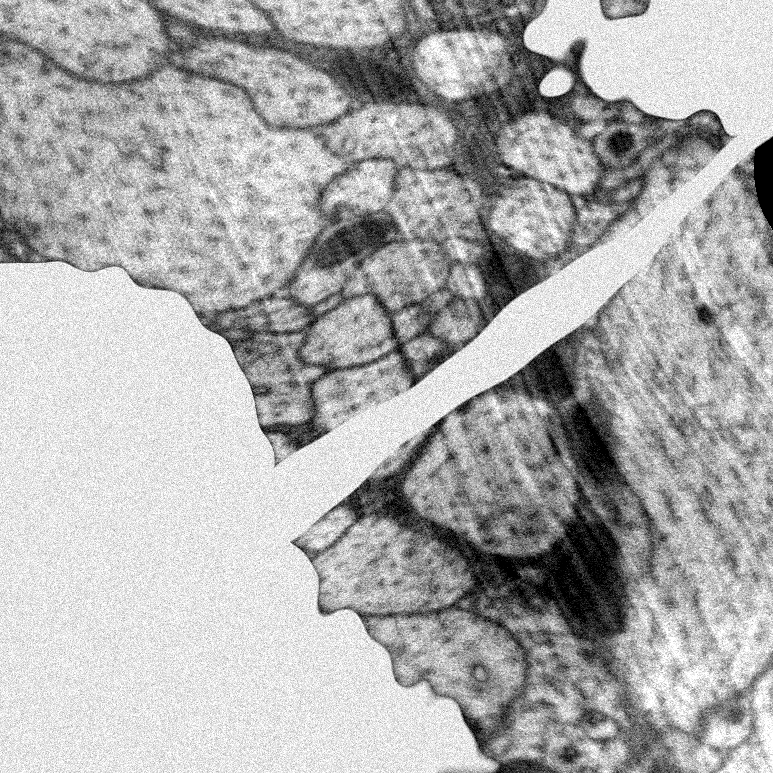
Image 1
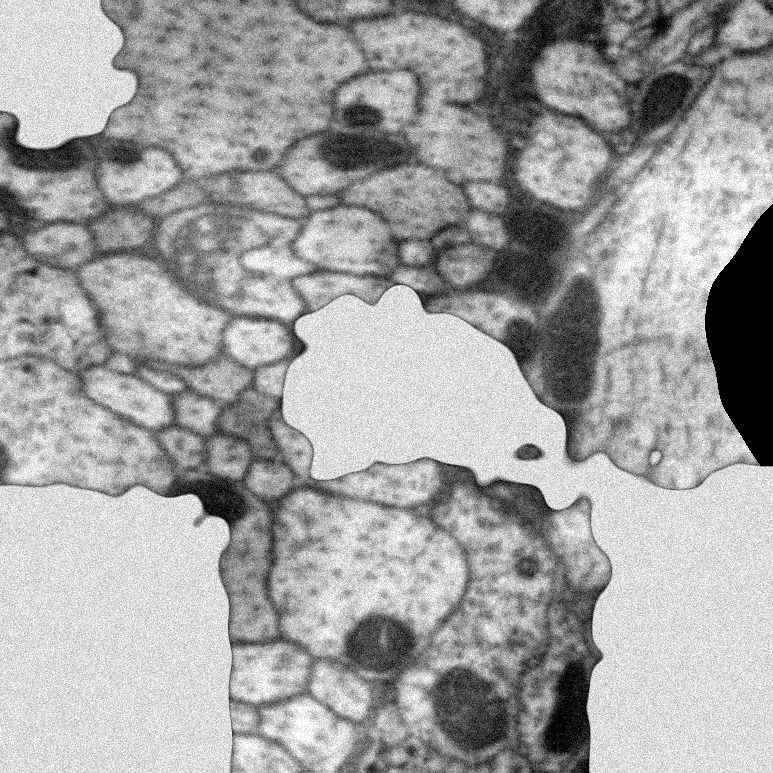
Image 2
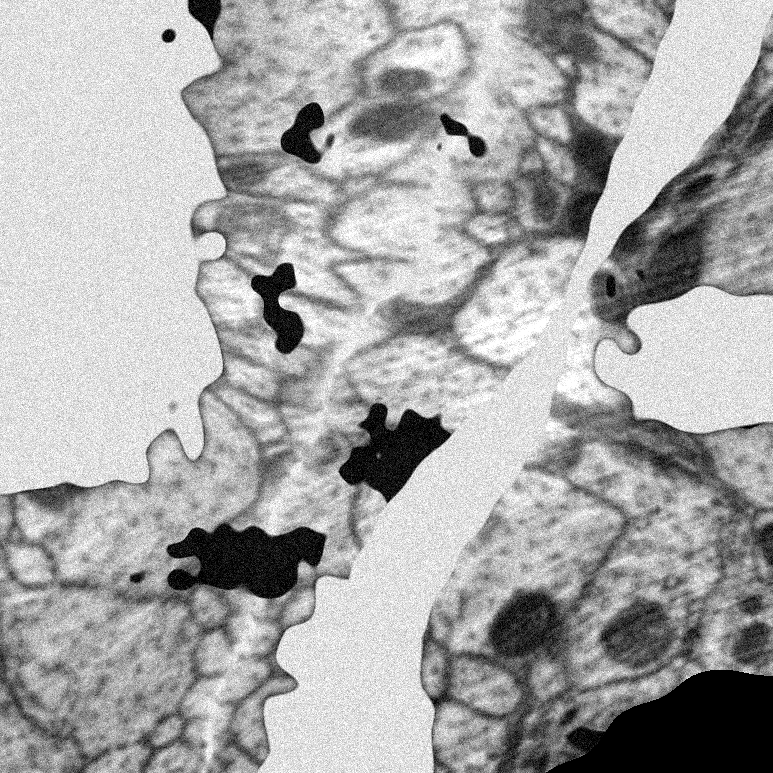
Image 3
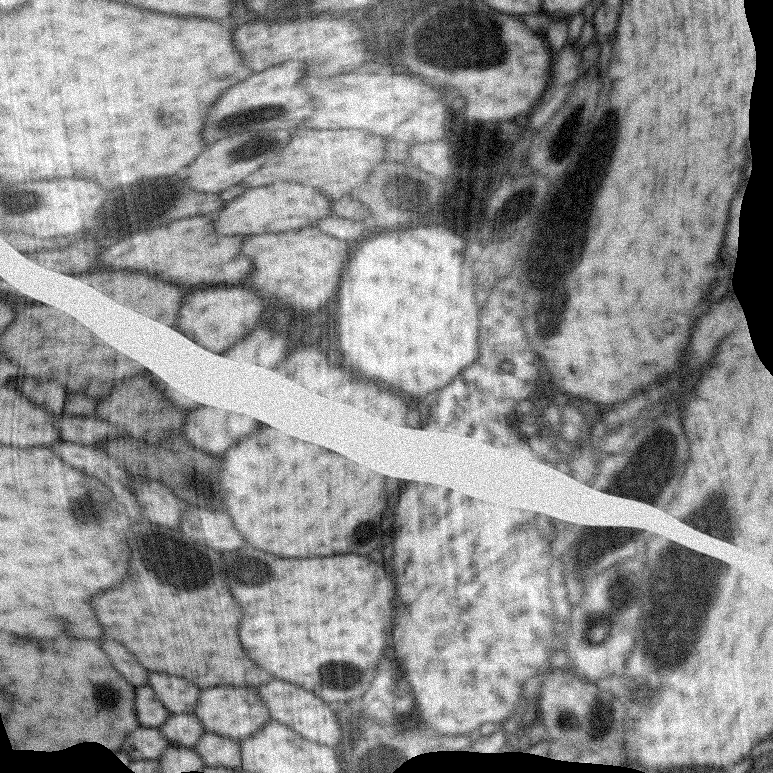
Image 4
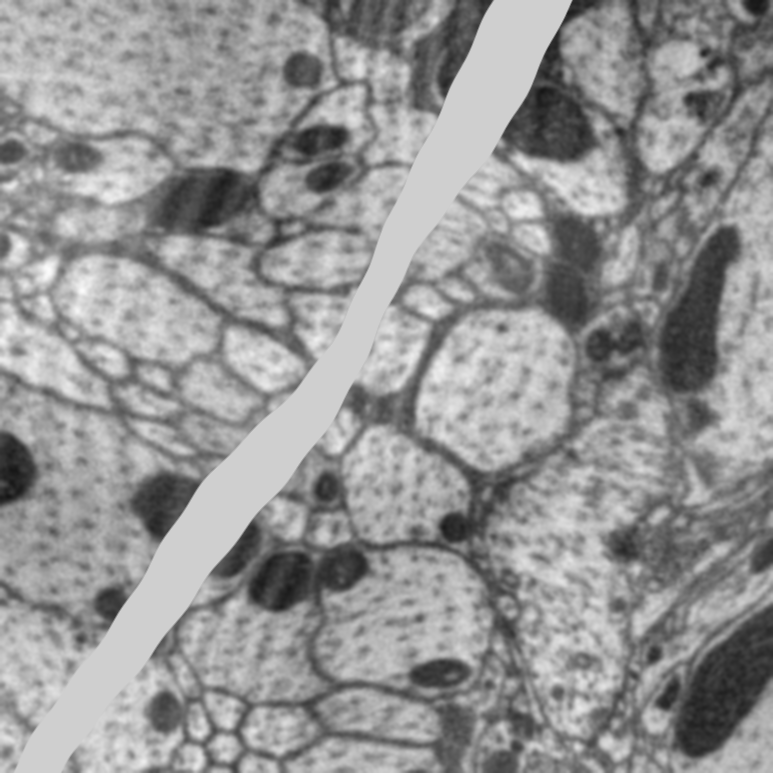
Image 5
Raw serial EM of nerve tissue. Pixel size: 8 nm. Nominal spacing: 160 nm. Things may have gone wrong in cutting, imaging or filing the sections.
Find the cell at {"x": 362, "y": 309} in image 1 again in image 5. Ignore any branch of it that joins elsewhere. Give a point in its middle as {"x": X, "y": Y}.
{"x": 322, "y": 258}

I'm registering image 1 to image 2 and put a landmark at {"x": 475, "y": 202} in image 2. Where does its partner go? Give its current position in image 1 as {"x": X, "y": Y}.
{"x": 440, "y": 254}

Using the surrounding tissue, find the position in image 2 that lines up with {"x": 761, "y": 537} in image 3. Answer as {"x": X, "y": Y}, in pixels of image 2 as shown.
{"x": 586, "y": 601}

